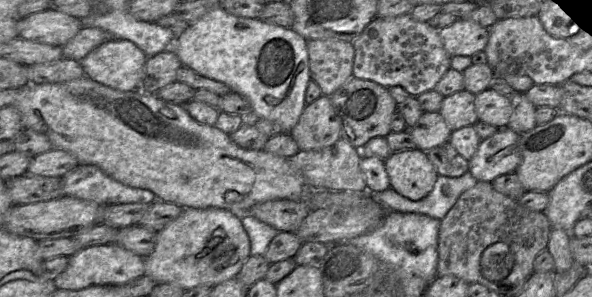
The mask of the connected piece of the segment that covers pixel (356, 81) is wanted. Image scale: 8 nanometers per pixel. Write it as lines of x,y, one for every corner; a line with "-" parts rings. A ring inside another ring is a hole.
352,76
330,96
330,99
341,120
341,137
354,147
361,150
371,139
387,137
392,132
393,114
398,104
389,88

